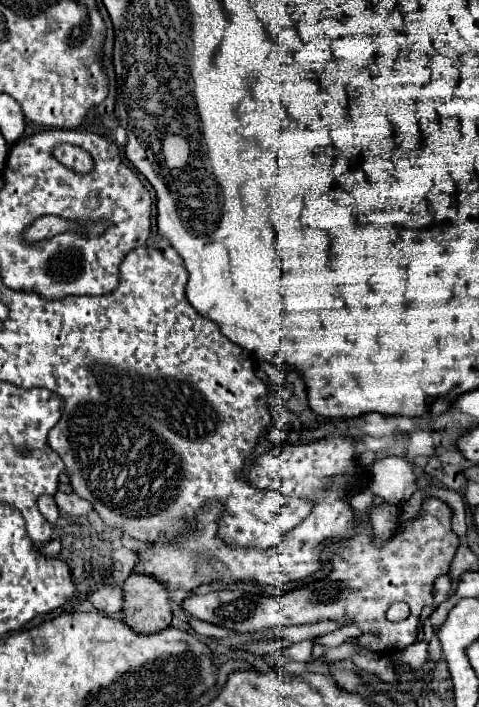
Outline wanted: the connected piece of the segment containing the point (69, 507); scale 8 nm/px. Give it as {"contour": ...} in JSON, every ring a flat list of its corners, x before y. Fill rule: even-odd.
{"contour":[[58,491,58,493,54,495,54,499,56,499,58,507,60,507,62,511,70,513,70,515,88,515,88,513,92,511,92,503,86,501,86,499,82,499,82,497,78,497,76,493,66,495,66,493,60,493,60,491]]}

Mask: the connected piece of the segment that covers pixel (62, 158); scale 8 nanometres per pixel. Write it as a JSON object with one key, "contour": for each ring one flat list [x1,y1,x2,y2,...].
{"contour":[[70,144,58,145,58,147,54,149,54,157,58,159,62,165,66,165,66,167,78,171,78,173,88,173,88,171,92,169,92,165,94,165,89,153,80,147]]}

